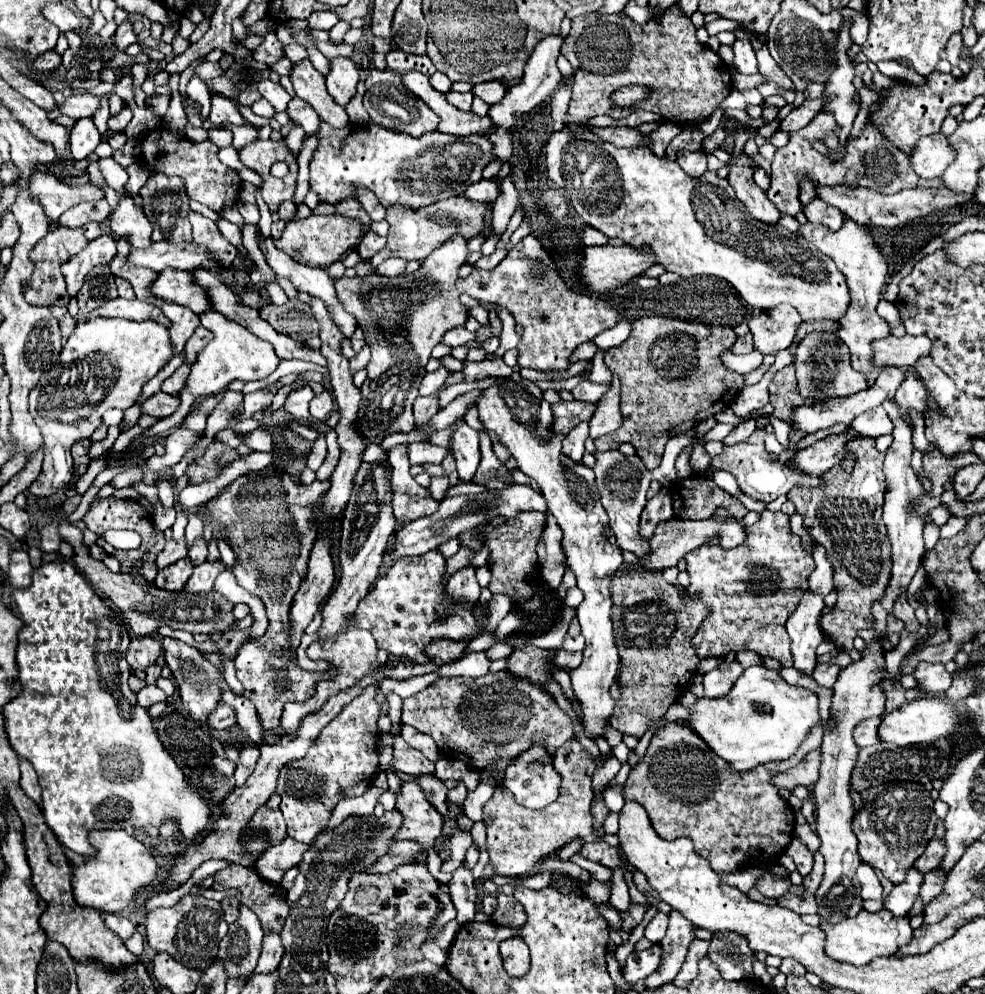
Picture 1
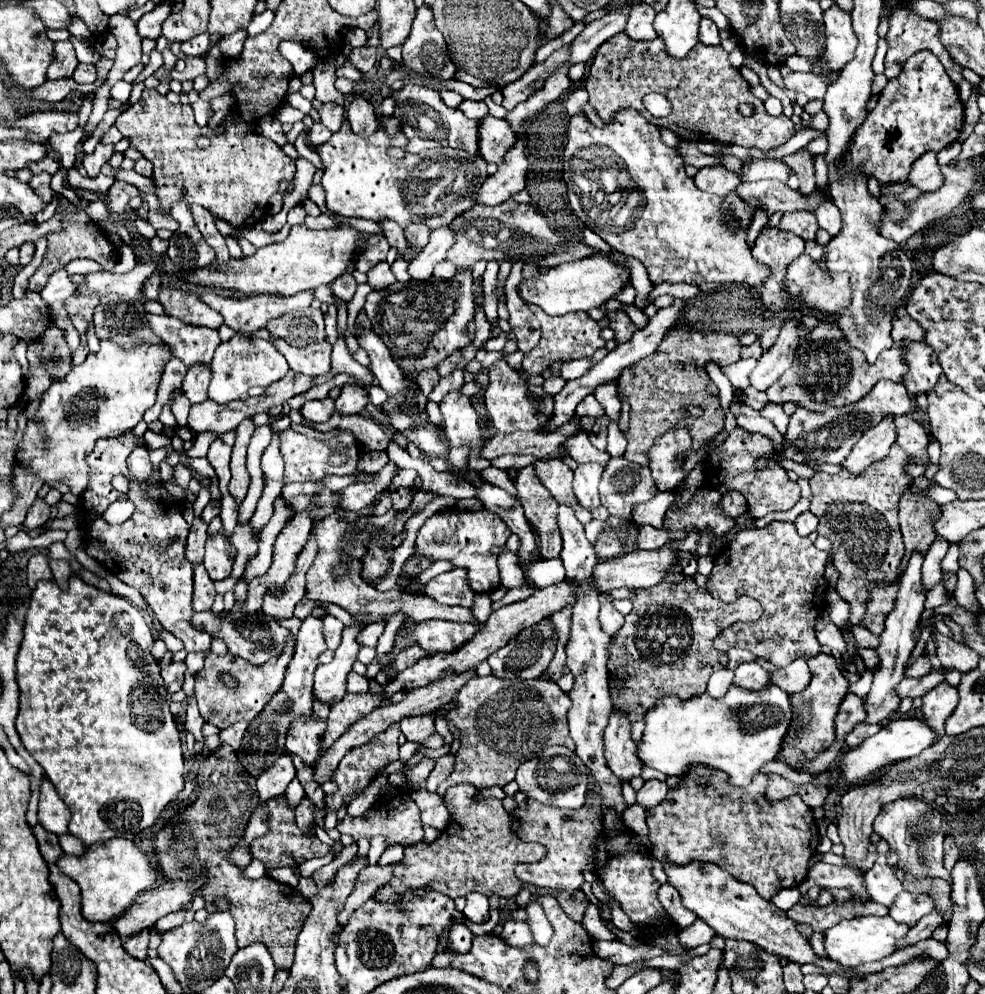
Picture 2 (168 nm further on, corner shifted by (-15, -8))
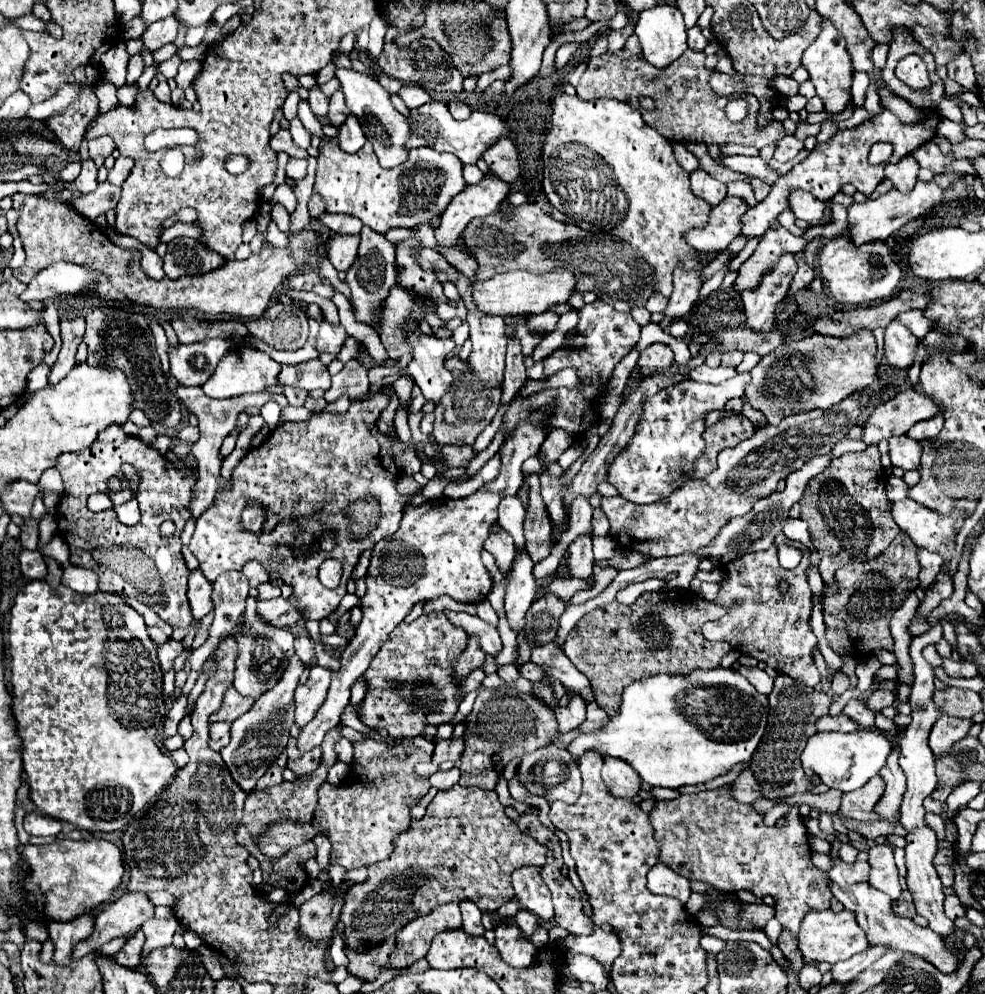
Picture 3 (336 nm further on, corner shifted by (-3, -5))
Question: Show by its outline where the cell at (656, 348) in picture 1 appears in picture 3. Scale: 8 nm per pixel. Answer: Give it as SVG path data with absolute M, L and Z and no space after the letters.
M654 343L648 349L640 353L638 365L642 369L642 375L656 373L656 371L666 371L674 363L674 353L668 345L664 343Z

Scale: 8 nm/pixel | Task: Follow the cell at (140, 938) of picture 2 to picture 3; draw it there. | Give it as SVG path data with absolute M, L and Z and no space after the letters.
M138 931L134 937L130 937L126 941L126 945L114 957L114 961L118 965L124 965L126 969L138 969L140 967L140 959L142 959L142 947L144 947L144 933Z

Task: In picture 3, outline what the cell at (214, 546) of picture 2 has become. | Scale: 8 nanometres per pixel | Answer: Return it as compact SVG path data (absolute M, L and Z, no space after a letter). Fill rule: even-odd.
M378 391L378 393L370 393L368 397L364 397L360 401L352 401L352 405L346 413L322 411L314 413L308 421L287 422L282 427L276 427L264 439L262 445L248 451L248 455L234 467L230 481L220 477L218 495L214 497L208 511L204 511L196 519L196 529L194 529L194 535L190 541L190 551L200 561L200 571L204 573L204 577L214 581L218 575L222 575L226 571L242 571L244 563L248 563L248 561L262 563L262 567L270 573L270 569L272 569L270 561L276 555L280 559L278 573L280 573L282 581L292 587L290 601L300 611L300 615L304 619L322 621L330 613L334 613L336 607L340 605L342 597L346 595L346 583L350 579L350 571L354 569L356 561L360 559L360 555L366 549L372 549L378 539L384 539L398 529L402 519L402 507L406 505L404 497L408 497L408 495L400 495L396 491L396 481L400 477L400 471L396 469L394 455L392 455L392 447L394 447L394 443L400 443L400 439L396 433L384 435L376 425L376 419L388 407L388 403L390 403L390 395L384 391ZM364 495L378 497L380 507L382 507L382 521L366 539L350 541L350 537L348 537L350 521L344 519L344 509L356 499L363 498ZM248 501L260 501L260 505L266 509L266 521L262 525L262 533L244 529L244 525L240 521L240 515ZM324 531L334 535L336 547L332 551L321 549L314 551L312 545L316 545L320 541ZM328 557L338 559L342 563L346 559L356 559L356 561L350 561L348 571L342 577L340 587L336 587L336 589L324 587L318 579L318 567Z

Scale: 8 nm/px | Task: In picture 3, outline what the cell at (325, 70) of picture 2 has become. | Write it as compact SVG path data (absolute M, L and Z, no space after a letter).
M316 85L316 87L310 89L308 105L310 105L310 109L312 109L312 113L316 117L322 117L322 119L328 117L328 97L320 91L320 85Z

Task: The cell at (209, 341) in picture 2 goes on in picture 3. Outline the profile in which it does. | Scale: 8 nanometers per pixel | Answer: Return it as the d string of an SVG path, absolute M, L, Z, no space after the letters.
M208 339L196 345L170 347L170 373L180 385L204 385L222 357L232 353L232 341Z

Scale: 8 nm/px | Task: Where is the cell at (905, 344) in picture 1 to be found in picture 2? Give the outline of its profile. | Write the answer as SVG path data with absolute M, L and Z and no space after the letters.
M818 340L812 344L800 346L800 354L794 360L794 366L774 382L766 394L770 402L784 404L788 400L798 402L802 408L812 412L824 412L830 406L844 406L860 400L860 396L872 390L876 380L888 378L894 382L902 382L908 374L908 364L904 360L904 348L892 346L884 350L874 364L864 360L864 354L858 348L852 348L846 340Z

